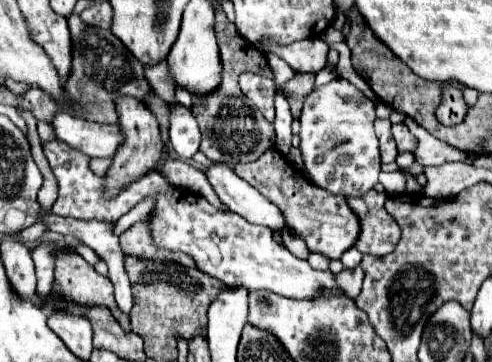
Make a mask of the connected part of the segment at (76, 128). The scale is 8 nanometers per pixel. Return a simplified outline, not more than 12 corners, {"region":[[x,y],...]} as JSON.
{"region":[[58,112],[58,140],[92,158],[112,158],[122,142],[116,124],[90,124]]}

